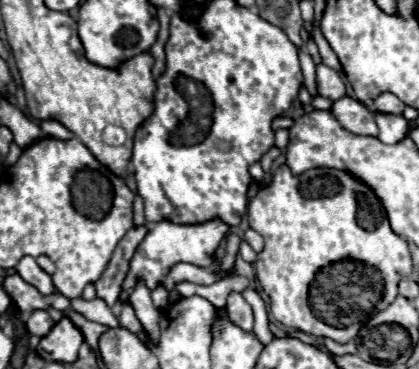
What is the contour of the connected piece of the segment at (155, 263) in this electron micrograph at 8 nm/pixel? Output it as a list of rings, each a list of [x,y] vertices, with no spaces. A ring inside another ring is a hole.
[[[212,218],[212,220],[200,222],[200,224],[176,224],[170,220],[156,222],[150,228],[150,232],[146,234],[146,240],[142,240],[142,244],[138,246],[138,250],[130,262],[130,270],[128,270],[128,276],[124,280],[120,298],[128,300],[138,278],[142,278],[148,284],[148,288],[152,290],[156,284],[160,284],[166,278],[170,268],[178,262],[194,262],[202,268],[208,268],[214,262],[212,258],[214,258],[216,250],[220,248],[220,242],[228,234],[228,230],[230,230],[230,226],[220,218]]]

